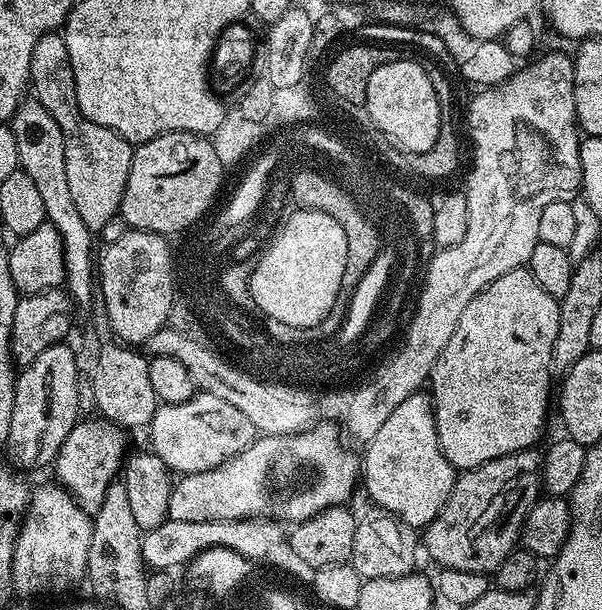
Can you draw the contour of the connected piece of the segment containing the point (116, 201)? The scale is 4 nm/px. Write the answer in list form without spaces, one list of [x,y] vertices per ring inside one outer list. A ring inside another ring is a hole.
[[[46,33],[36,43],[30,64],[30,84],[33,100],[40,103],[56,119],[64,135],[64,171],[68,174],[68,188],[80,219],[91,231],[101,231],[108,219],[119,216],[124,187],[128,187],[128,171],[132,171],[135,146],[116,131],[92,123],[76,103],[76,79],[72,75],[72,59],[68,59],[65,36]]]

